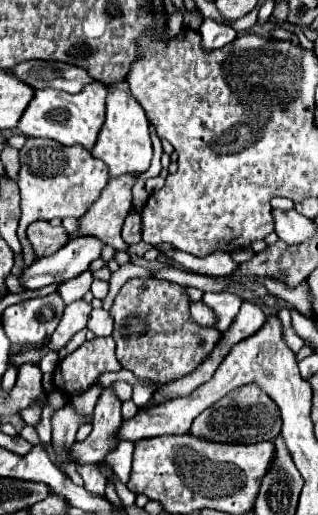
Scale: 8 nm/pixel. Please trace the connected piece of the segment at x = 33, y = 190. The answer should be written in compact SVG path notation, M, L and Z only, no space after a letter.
M29 139L19 151L21 171L19 171L19 189L21 189L21 217L17 236L22 245L24 270L36 259L31 243L26 236L26 229L33 221L51 221L53 217L83 217L89 207L97 201L101 191L109 181L107 167L101 165L85 147L57 145L49 139Z

